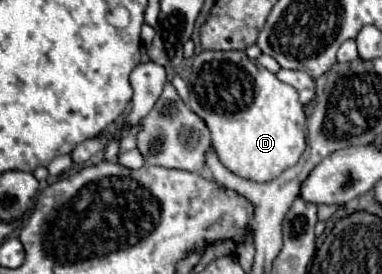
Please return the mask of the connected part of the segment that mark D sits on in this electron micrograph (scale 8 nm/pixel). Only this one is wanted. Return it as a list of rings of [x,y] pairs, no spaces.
[[[202,50],[194,56],[188,106],[208,124],[220,162],[240,178],[270,182],[294,166],[306,148],[306,116],[298,92],[240,50]]]

